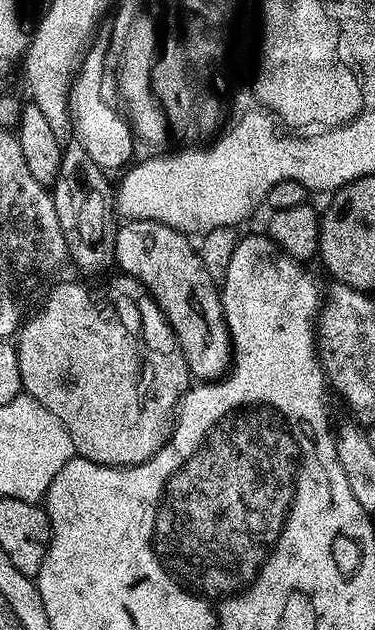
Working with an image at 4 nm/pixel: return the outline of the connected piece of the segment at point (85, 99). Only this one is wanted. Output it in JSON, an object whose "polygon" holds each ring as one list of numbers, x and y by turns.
{"polygon":[[102,61,86,66,83,64,73,78,72,89,69,93,75,134,90,160,102,171,118,169,122,166,125,168,131,162,132,153,135,154,136,151,131,129,113,102,111,105,104,95,105,69,108,69,107,64]]}

